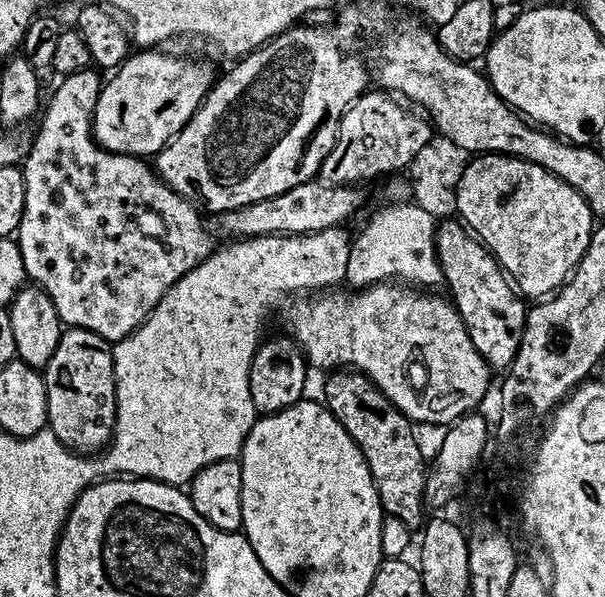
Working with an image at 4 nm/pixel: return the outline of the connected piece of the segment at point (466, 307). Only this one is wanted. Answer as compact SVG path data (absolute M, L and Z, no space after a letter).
M443 219L438 222L435 253L443 272L443 285L448 289L446 292L465 323L469 339L473 339L473 347L477 347L492 370L510 369L521 343L528 302L517 292L495 256L462 221Z

